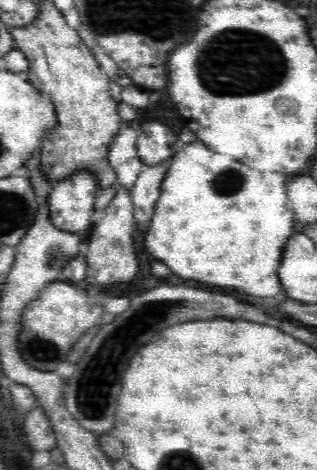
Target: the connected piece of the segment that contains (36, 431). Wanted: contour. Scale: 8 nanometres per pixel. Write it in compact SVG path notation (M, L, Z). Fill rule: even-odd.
M41 407L26 413L23 429L33 451L50 451L57 447L56 434Z

